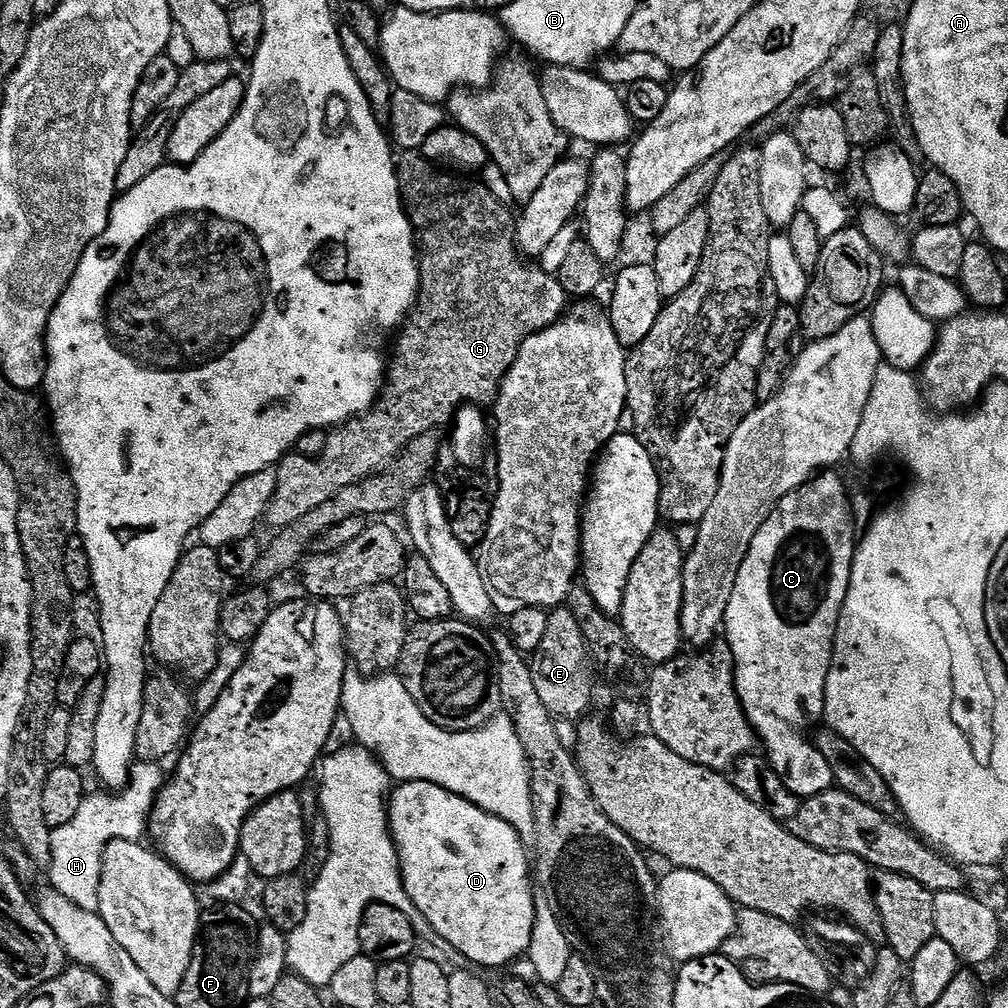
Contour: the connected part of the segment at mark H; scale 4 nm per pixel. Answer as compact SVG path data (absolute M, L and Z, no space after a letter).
M136 760L132 769L128 771L128 784L124 788L119 789L115 794L104 794L108 796L85 795L77 816L72 821L66 822L66 826L52 829L52 837L50 838L50 850L52 851L51 887L66 898L70 898L70 902L74 902L74 906L80 906L82 910L99 913L102 862L104 861L106 846L115 840L139 841L140 835L145 835L148 832L148 821L152 819L152 808L156 805L156 800L160 797L160 792L166 783L166 772L164 776L162 769L160 764Z

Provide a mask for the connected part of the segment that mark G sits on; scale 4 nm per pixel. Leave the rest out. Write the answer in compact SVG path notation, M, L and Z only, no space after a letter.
M418 150L405 151L401 156L404 157L399 157L396 160L396 177L400 183L400 197L404 199L404 209L408 211L408 217L416 234L416 246L420 262L420 293L416 299L416 306L409 312L408 319L404 321L398 335L395 337L394 348L396 344L396 353L393 356L391 353L390 363L386 368L386 383L379 400L372 405L372 409L369 412L352 417L345 424L331 429L328 432L326 446L320 456L313 458L299 454L289 454L279 464L275 465L276 490L266 513L266 524L269 524L272 530L290 526L290 522L298 522L298 518L310 514L317 506L322 506L322 502L327 502L329 498L334 498L334 494L338 494L338 490L346 490L346 486L354 486L354 482L362 482L374 474L383 472L399 457L404 449L410 446L410 442L414 442L414 438L443 429L443 424L444 427L451 425L456 418L456 413L461 408L465 406L495 405L496 398L500 395L502 382L506 378L510 366L514 366L522 342L526 342L528 336L546 330L549 326L555 324L561 316L565 315L566 309L569 307L570 298L562 290L559 279L553 273L542 270L535 263L526 262L520 249L517 248L516 220L514 216L508 213L510 211L509 205L498 202L498 198L494 198L494 194L490 194L490 190L479 179L465 178L463 175L453 174L445 169L438 168L435 164L431 164Z

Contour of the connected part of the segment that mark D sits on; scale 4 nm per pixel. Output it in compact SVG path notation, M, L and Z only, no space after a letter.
M406 780L397 783L391 789L388 801L388 825L392 828L392 840L400 855L400 873L404 879L406 894L410 894L414 906L424 915L428 927L433 933L436 931L454 951L461 952L470 963L481 964L484 968L500 968L503 964L508 964L511 960L516 960L519 956L523 957L527 953L534 934L538 896L534 891L534 872L530 867L530 852L529 849L528 852L524 849L525 837L517 834L514 826L510 826L510 822L502 822L502 818L489 812L483 812L478 806L474 806L474 802L470 802L442 786L434 786L434 782Z

